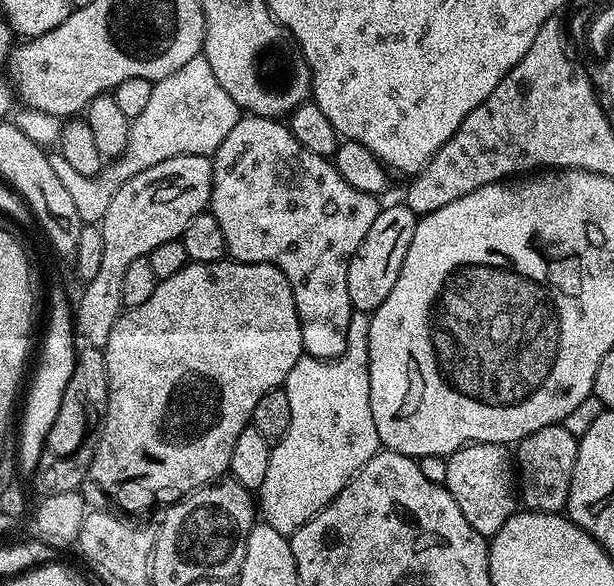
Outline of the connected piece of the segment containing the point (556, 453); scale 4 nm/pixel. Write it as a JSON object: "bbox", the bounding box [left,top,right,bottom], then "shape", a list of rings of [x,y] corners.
{"bbox":[516,425,579,513],"shape":[[[555,425],[540,429],[516,444],[516,491],[523,508],[551,513],[565,508],[572,489],[572,473],[576,469],[578,440],[579,436]]]}

